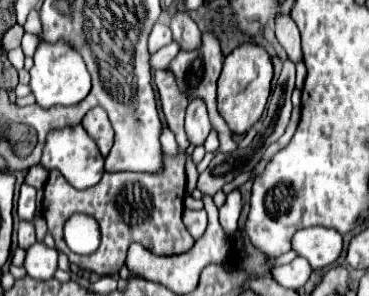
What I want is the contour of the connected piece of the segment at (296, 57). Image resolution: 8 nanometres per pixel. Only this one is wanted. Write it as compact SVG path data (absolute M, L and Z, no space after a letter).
M280 16L276 18L276 38L280 42L280 46L286 50L288 58L298 64L302 60L302 50L300 50L300 30L294 24L294 20L290 16Z

